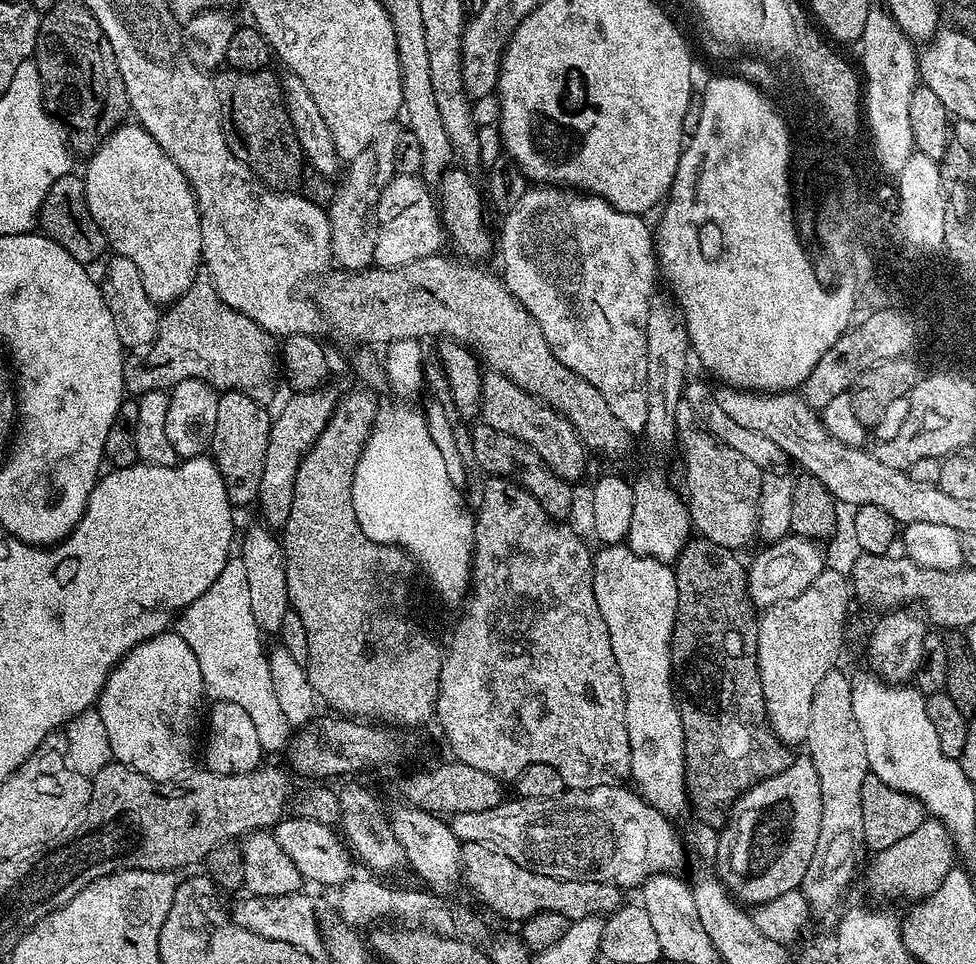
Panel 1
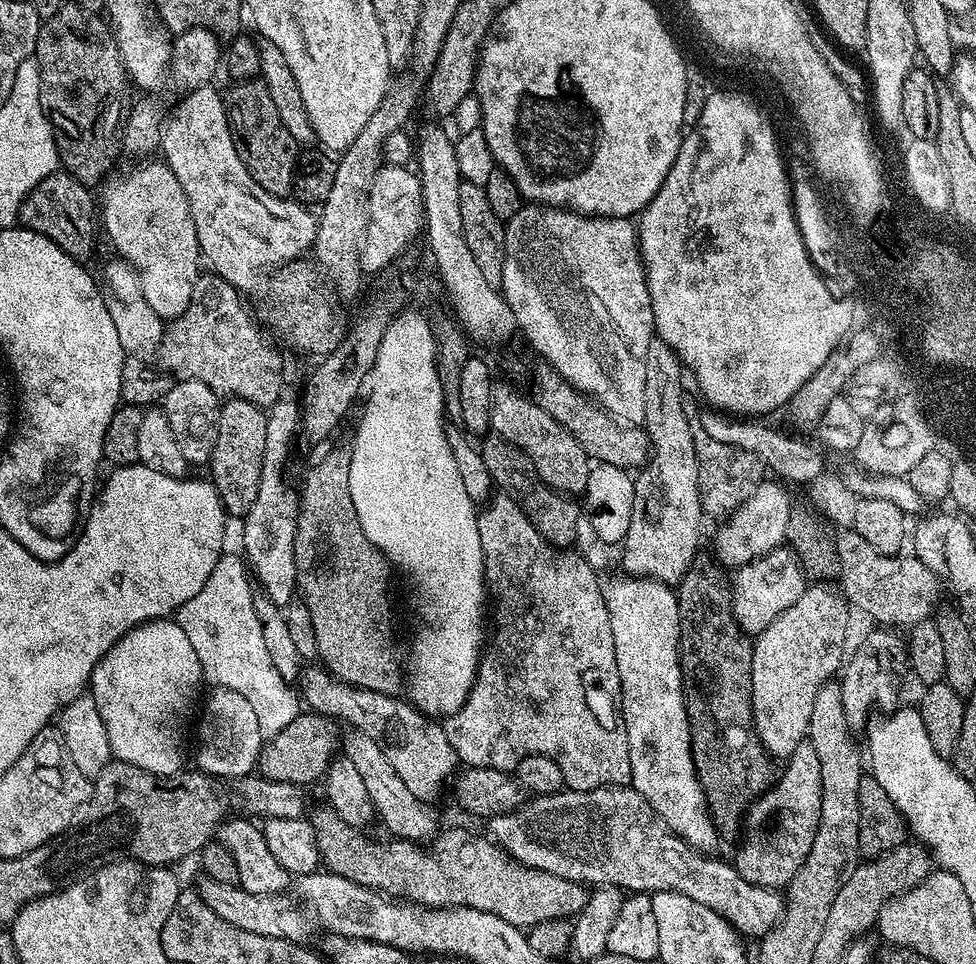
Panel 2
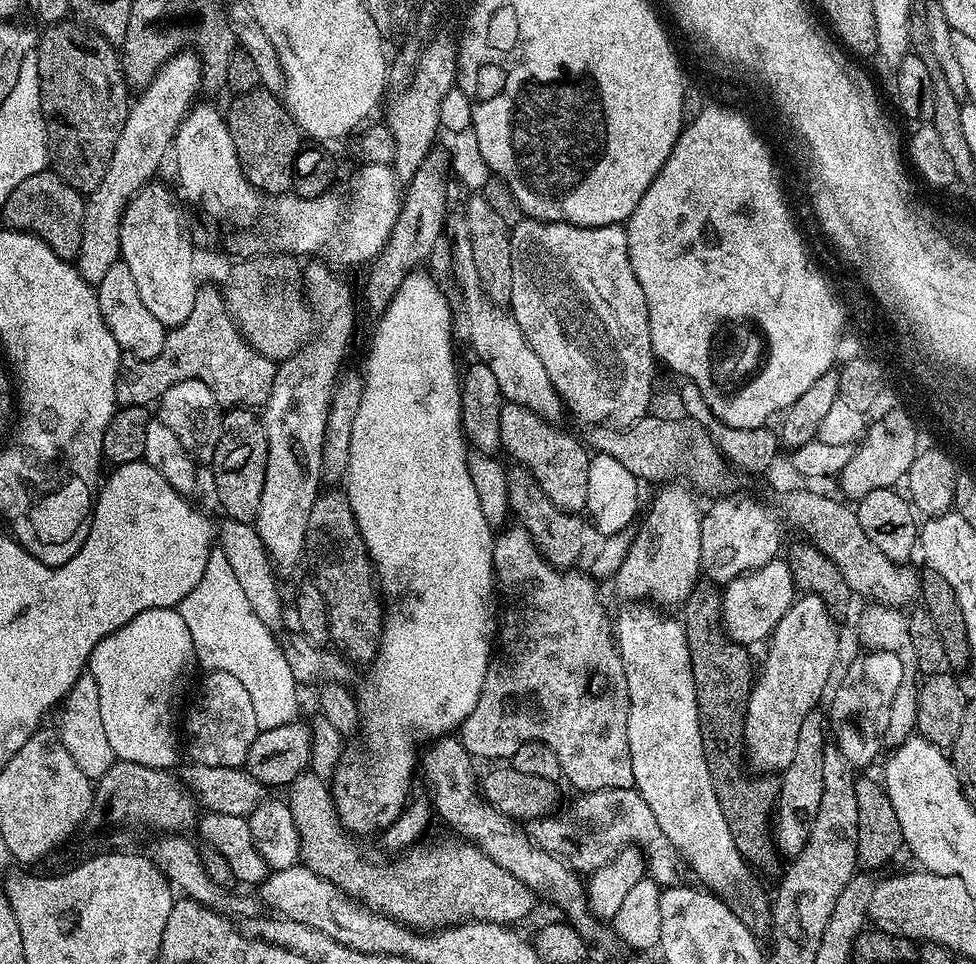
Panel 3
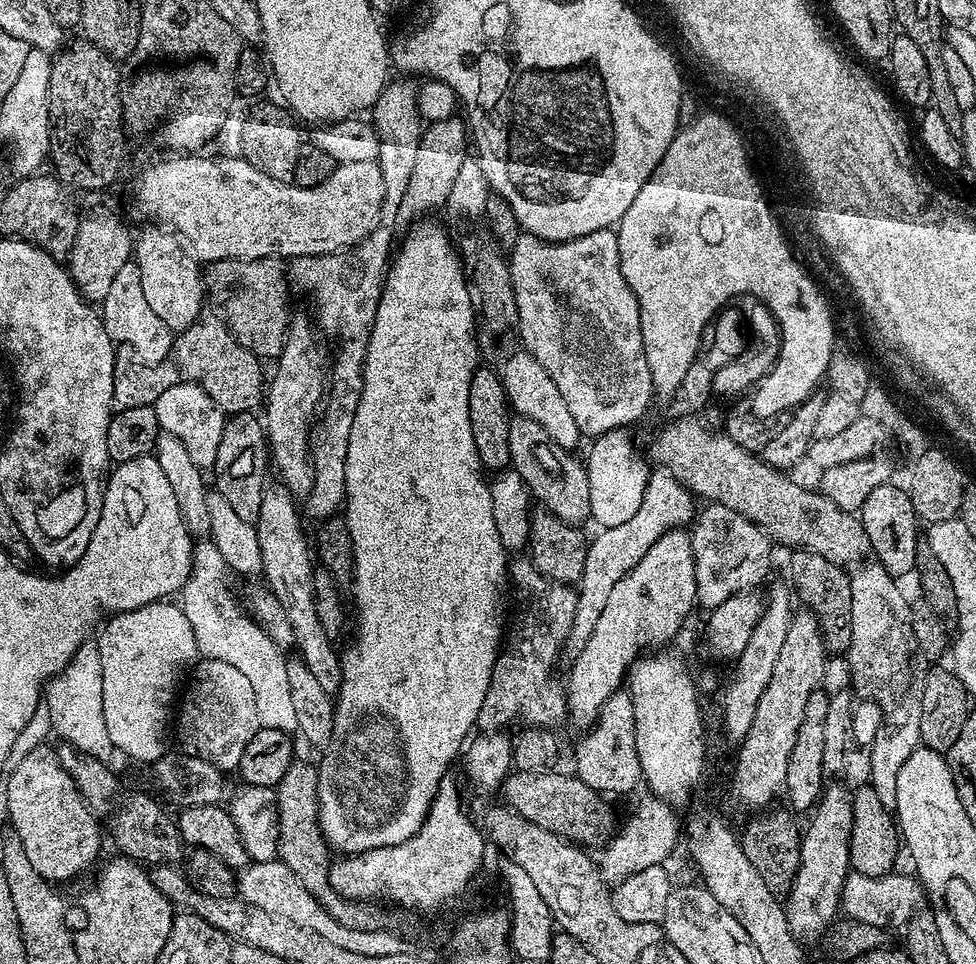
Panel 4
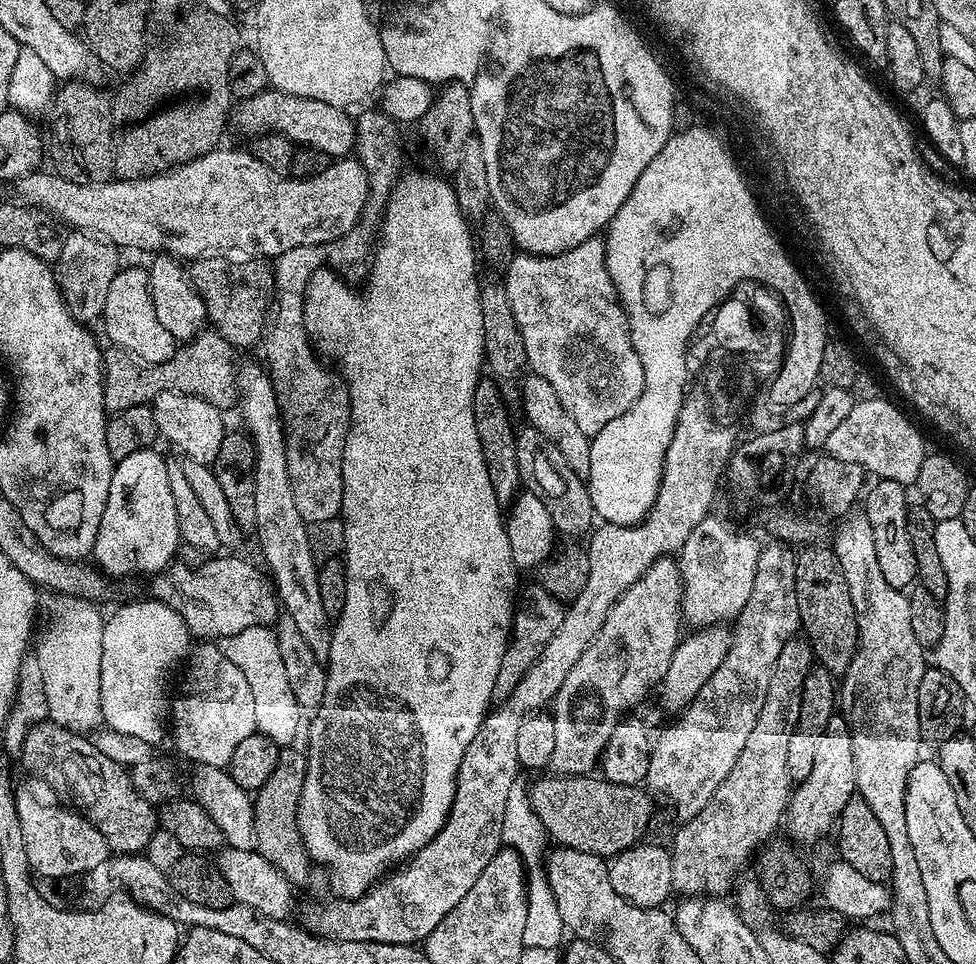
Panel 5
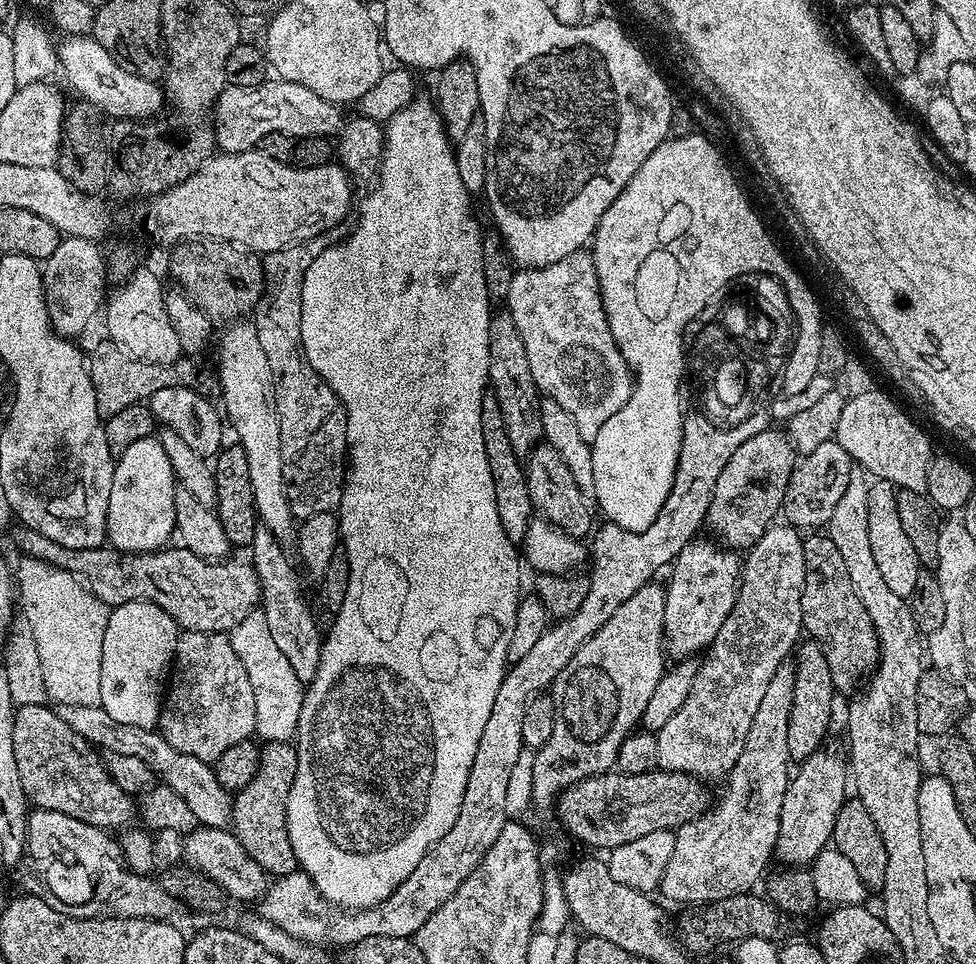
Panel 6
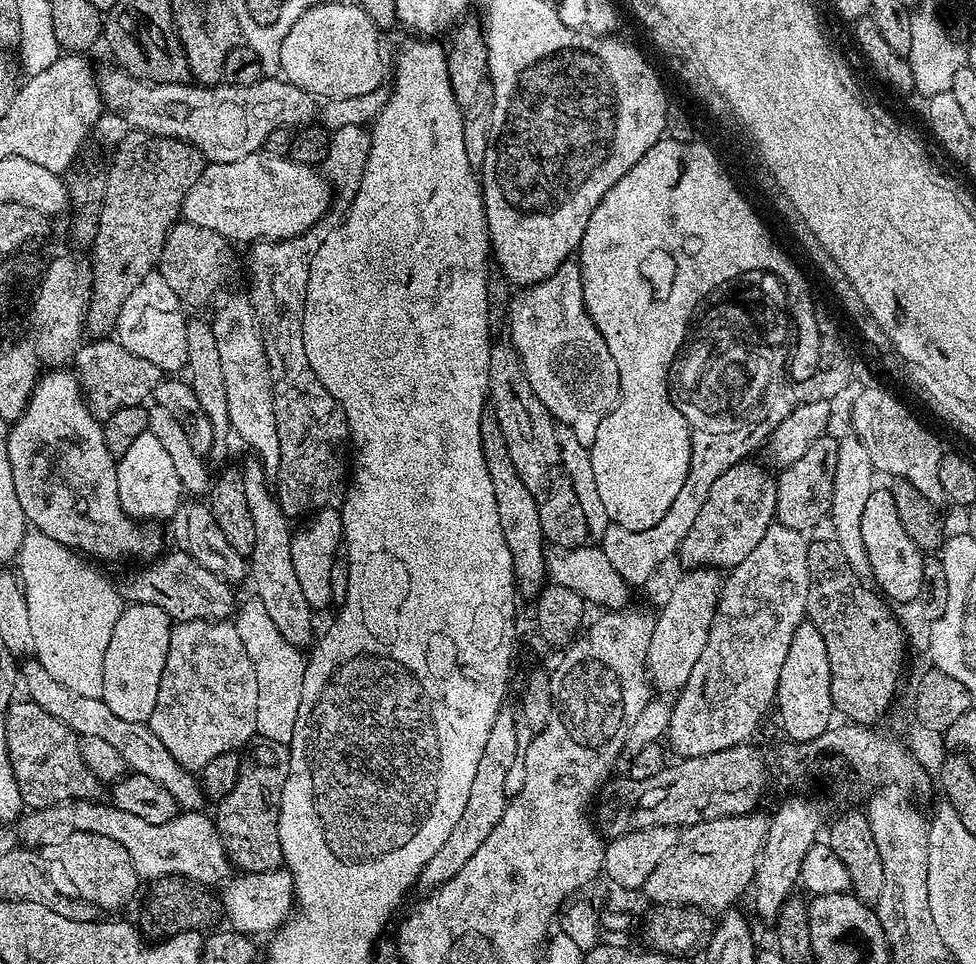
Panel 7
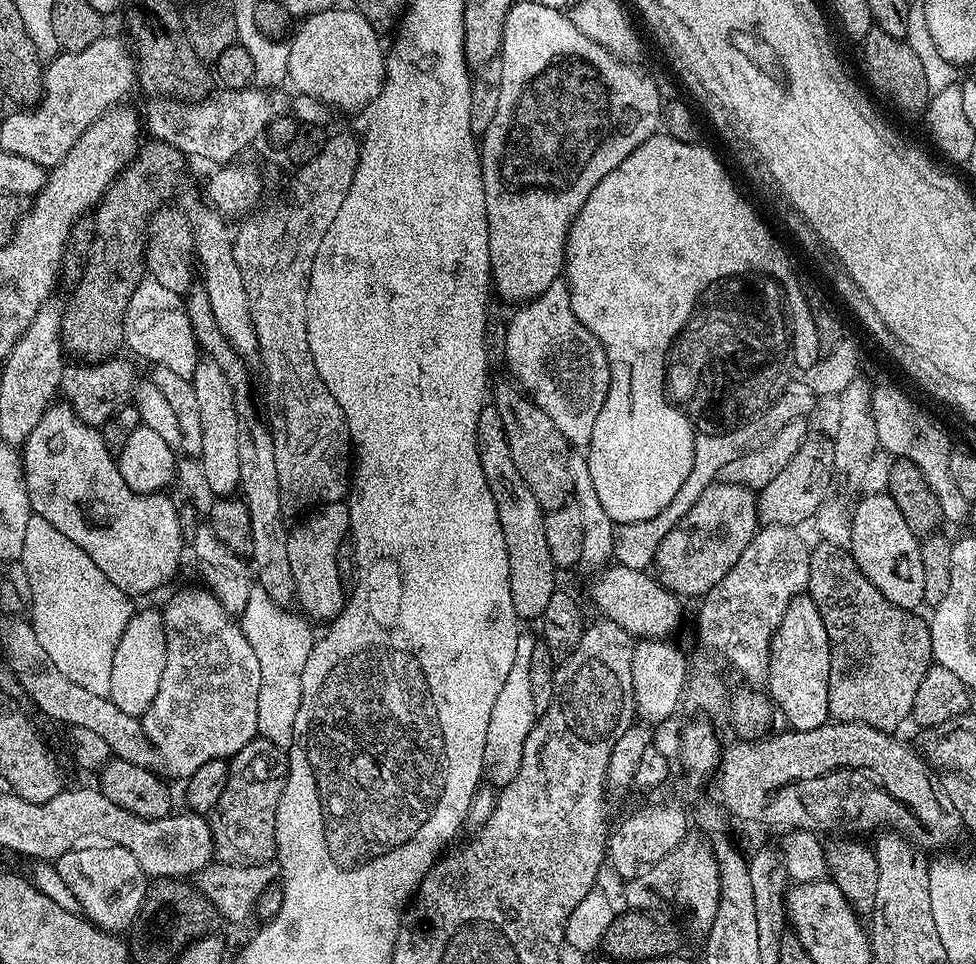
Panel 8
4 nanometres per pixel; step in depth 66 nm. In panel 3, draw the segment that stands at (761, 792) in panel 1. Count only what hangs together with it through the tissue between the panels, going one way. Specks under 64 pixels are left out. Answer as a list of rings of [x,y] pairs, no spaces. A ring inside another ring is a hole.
[[[812,711],[802,721],[802,727],[798,730],[798,743],[794,749],[794,759],[790,766],[786,766],[780,776],[780,799],[776,801],[774,809],[774,843],[781,853],[788,858],[794,858],[806,846],[806,838],[810,838],[810,830],[814,826],[814,818],[818,818],[818,805],[822,802],[822,762],[824,761],[824,732],[826,736],[826,720],[819,711]]]

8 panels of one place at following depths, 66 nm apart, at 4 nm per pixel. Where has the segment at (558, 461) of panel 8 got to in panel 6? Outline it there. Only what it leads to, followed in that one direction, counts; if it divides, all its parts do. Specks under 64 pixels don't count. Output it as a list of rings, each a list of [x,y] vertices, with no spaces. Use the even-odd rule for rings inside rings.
[[[496,310],[492,313],[488,382],[502,410],[506,434],[510,434],[510,446],[514,446],[517,456],[527,457],[528,453],[541,443],[544,431],[536,383],[530,374],[530,361],[526,359],[526,346],[522,346],[522,334],[518,334],[518,326],[514,326],[514,318],[506,310]]]

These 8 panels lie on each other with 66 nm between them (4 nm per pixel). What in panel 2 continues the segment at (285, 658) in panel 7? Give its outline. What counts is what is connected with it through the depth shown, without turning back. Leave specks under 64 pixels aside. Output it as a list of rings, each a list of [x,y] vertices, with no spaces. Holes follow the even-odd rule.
[[[231,550],[225,551],[218,558],[218,562],[214,562],[214,570],[210,570],[206,586],[202,586],[202,590],[198,590],[198,594],[194,594],[190,602],[183,604],[174,613],[174,619],[182,626],[182,630],[186,630],[186,638],[190,638],[194,654],[198,654],[198,662],[204,671],[204,680],[216,688],[229,688],[242,694],[242,698],[246,698],[246,702],[254,706],[261,732],[265,737],[269,737],[278,734],[278,730],[290,726],[290,722],[294,722],[294,718],[300,715],[302,704],[297,693],[293,689],[293,693],[288,689],[291,688],[289,681],[284,680],[282,674],[278,674],[274,662],[270,660],[266,641],[262,639],[262,622],[254,610],[254,586],[250,581],[249,572],[243,555],[235,556]]]

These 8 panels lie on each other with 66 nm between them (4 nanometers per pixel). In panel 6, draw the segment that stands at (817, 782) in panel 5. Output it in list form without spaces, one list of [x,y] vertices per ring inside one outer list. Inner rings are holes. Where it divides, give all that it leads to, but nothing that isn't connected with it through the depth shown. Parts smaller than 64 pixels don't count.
[[[821,750],[810,754],[795,769],[782,798],[782,818],[778,826],[775,859],[784,866],[808,866],[822,849],[829,847],[838,810],[850,792],[850,772],[843,755]]]

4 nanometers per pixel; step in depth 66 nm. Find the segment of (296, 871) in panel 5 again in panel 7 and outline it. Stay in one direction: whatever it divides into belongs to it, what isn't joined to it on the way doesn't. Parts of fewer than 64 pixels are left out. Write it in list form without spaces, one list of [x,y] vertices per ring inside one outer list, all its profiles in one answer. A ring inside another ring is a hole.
[[[260,736],[247,749],[248,756],[246,752],[243,757],[234,790],[230,790],[230,794],[219,801],[217,808],[220,809],[214,812],[216,828],[224,839],[224,847],[227,848],[233,865],[241,873],[273,872],[284,864],[282,842],[278,838],[278,818],[282,786],[286,786],[286,778],[290,774],[288,750],[289,745],[270,742],[270,738]]]

